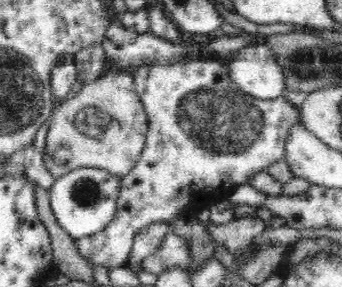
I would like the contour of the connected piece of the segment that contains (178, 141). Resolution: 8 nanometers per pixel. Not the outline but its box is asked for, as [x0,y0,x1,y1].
[74,58,302,268]

